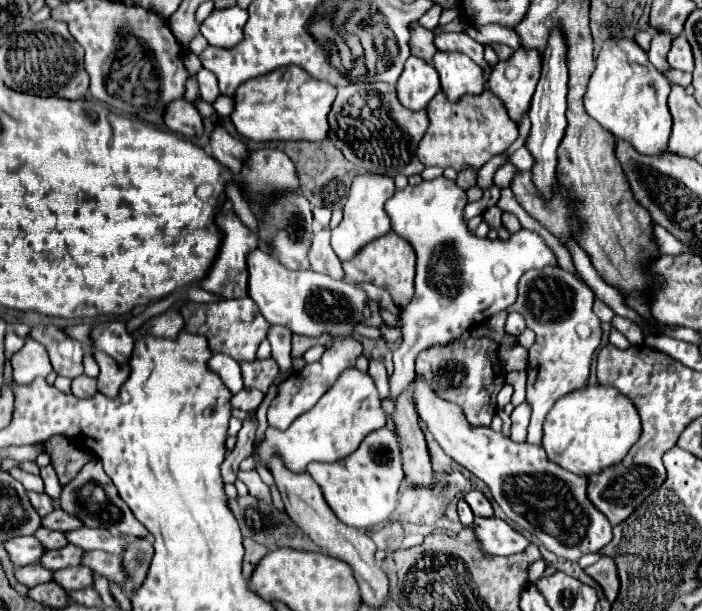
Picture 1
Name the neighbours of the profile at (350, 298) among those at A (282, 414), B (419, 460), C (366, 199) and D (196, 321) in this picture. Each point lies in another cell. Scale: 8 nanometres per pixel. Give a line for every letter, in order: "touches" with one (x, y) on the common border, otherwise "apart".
A: touches (343, 337)
B: apart
C: apart
D: touches (259, 309)

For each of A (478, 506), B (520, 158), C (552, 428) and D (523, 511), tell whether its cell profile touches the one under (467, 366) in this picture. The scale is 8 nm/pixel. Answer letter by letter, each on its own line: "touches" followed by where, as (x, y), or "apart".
A: apart
B: apart
C: apart
D: touches (450, 401)

